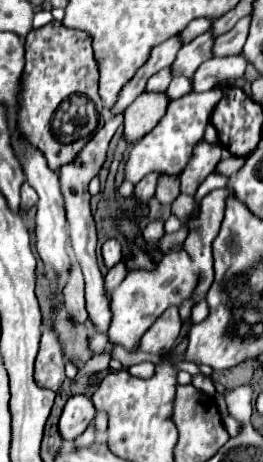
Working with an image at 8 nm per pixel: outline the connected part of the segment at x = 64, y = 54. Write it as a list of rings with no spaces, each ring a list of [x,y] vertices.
[[[50,22],[42,28],[30,30],[26,36],[26,66],[20,78],[20,102],[18,102],[18,120],[16,128],[26,138],[30,146],[36,146],[48,166],[58,170],[60,166],[72,162],[90,136],[74,136],[64,132],[64,114],[62,102],[72,94],[84,94],[96,104],[100,114],[99,122],[104,126],[103,102],[98,96],[98,64],[90,46],[92,38],[84,30],[70,30],[62,22]]]

